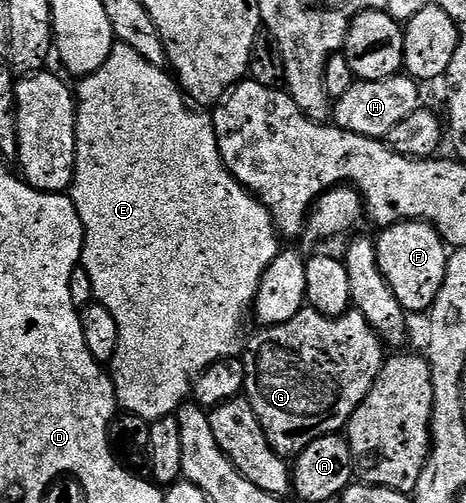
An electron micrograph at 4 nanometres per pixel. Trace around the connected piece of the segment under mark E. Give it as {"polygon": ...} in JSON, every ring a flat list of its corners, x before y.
{"polygon":[[113,44,106,63,89,77,83,78,75,90,76,95,76,174,72,180,70,196,84,224,84,256,82,268,90,275,90,287,94,287,95,304,106,307,118,323,118,351,110,366,112,384,116,387,116,400,125,414,141,417,149,423,171,417,189,400,194,382,212,365,231,358,239,347,240,328,244,316,249,316,263,275,282,252,282,241,272,222,268,208,256,200,244,186,236,182,236,176,224,165,218,147,216,129,211,116,188,110,189,102,175,76,163,68,147,62,133,47]]}

